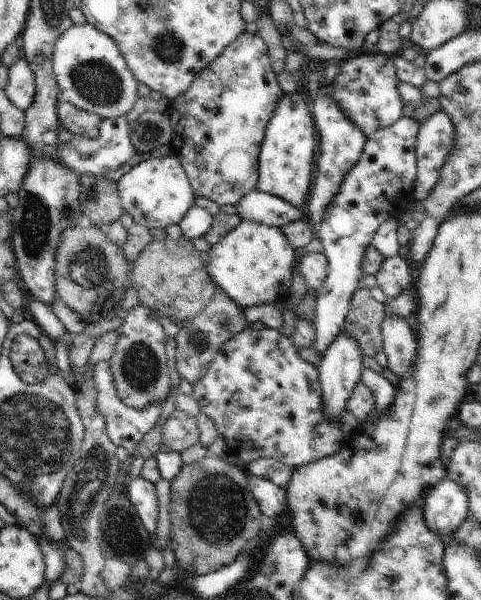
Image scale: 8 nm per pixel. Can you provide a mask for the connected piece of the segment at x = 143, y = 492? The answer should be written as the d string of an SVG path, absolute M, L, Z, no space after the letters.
M140 475L131 479L127 486L127 494L133 508L135 508L145 530L152 537L157 533L158 498L154 484L147 482Z

